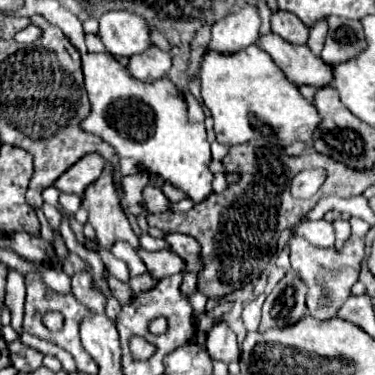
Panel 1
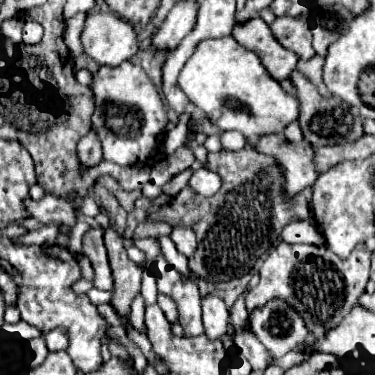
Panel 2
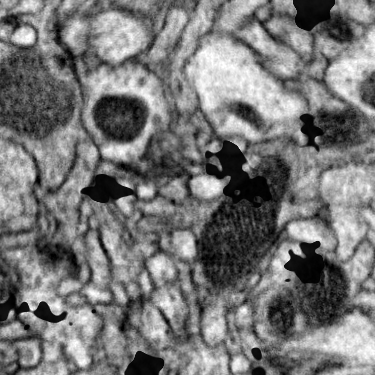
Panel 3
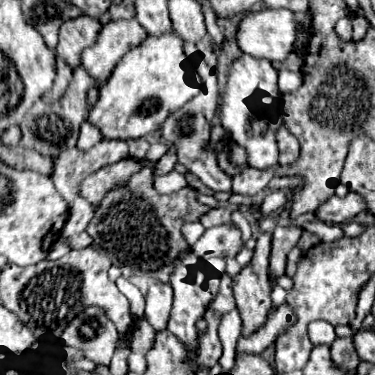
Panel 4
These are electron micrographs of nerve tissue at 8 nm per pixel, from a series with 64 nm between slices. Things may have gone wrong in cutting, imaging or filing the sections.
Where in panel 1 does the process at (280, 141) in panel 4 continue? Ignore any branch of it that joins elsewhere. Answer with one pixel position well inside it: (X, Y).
(74, 181)

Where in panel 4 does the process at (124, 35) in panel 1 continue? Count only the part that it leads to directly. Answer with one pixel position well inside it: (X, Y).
(268, 34)

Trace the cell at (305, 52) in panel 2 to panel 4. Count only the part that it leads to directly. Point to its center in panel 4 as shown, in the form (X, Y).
(78, 33)

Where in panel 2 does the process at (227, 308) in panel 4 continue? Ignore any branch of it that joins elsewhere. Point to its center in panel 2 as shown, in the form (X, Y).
(148, 293)

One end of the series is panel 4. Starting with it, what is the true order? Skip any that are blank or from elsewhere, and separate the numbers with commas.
4, 2, 3, 1

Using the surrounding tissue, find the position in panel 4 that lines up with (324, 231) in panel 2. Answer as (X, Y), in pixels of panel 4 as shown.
(44, 244)

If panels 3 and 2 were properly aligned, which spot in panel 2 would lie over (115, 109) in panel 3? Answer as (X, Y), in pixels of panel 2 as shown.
(117, 111)

